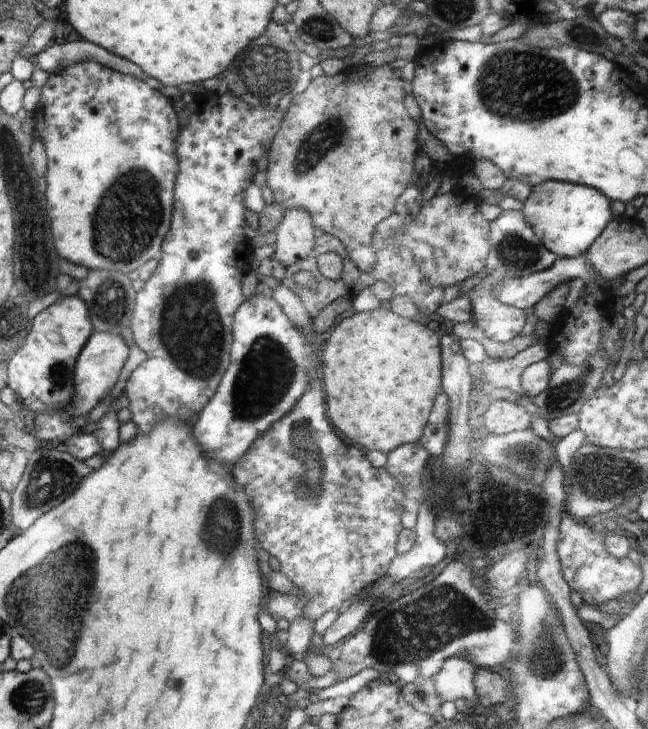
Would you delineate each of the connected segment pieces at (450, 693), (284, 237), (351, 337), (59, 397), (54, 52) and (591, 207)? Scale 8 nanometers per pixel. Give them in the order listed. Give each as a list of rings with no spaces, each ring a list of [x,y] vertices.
[[[464,654],[452,656],[433,676],[436,694],[444,701],[464,699],[480,705],[480,698],[474,686],[476,672],[478,666],[474,666]]]
[[[292,208],[284,213],[275,230],[276,241],[273,257],[280,260],[284,268],[294,262],[304,262],[312,256],[314,250],[314,225],[306,210]]]
[[[390,309],[351,312],[323,338],[316,362],[322,362],[326,414],[333,428],[352,445],[392,452],[404,444],[418,443],[423,435],[434,398],[440,393],[440,337],[428,324],[392,314]]]
[[[63,295],[51,306],[42,310],[31,320],[30,332],[25,336],[23,345],[12,355],[7,364],[8,384],[14,390],[15,398],[34,413],[44,410],[64,408],[75,400],[75,366],[78,355],[90,335],[95,332],[87,305],[78,295]]]
[[[85,40],[54,44],[36,54],[36,59],[39,67],[48,73],[55,73],[56,70],[61,70],[59,69],[60,66],[64,70],[68,66],[78,64],[78,62],[90,61],[97,62],[100,66],[105,66],[110,68],[110,70],[134,76],[138,80],[144,80],[152,90],[158,90],[161,85],[158,80],[148,76],[133,62],[128,62],[125,58],[112,54],[102,47]]]
[[[547,180],[533,186],[521,211],[540,242],[559,257],[585,255],[608,222],[613,222],[607,196],[588,186],[566,181]]]

